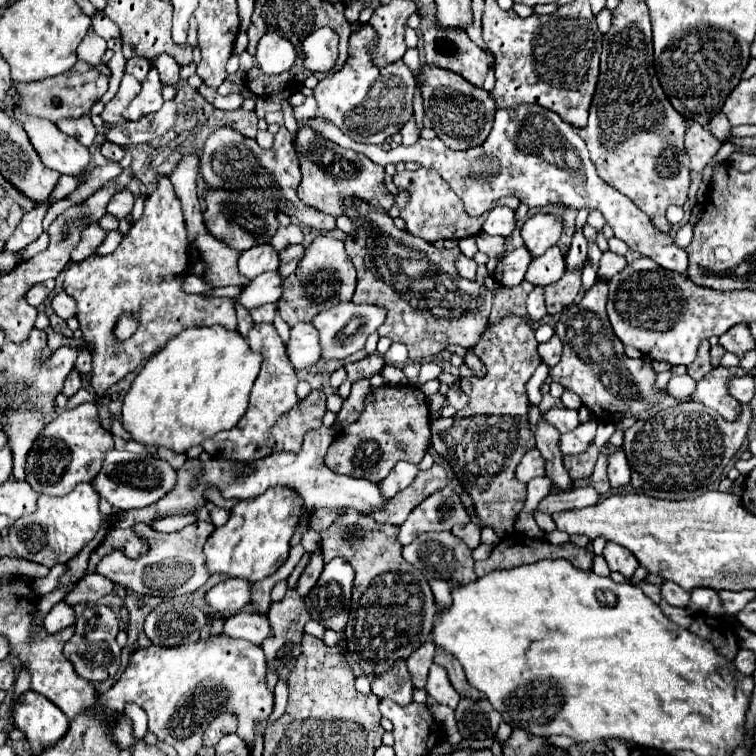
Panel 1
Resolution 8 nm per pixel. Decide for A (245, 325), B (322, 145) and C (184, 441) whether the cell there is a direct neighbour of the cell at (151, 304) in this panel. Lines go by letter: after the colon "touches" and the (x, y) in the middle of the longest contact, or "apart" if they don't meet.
A: touches (236, 315)
B: apart
C: touches (190, 328)

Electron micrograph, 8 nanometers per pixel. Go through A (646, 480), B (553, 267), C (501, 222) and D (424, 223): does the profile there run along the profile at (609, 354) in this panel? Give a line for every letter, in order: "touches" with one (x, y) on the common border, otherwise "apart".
A: touches (658, 410)
B: apart
C: apart
D: apart

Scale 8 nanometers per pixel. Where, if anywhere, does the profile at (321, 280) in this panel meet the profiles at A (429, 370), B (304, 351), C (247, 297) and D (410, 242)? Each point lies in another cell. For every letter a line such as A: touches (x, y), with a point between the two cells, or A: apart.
A: apart
B: touches (301, 322)
C: touches (281, 290)
D: touches (354, 267)

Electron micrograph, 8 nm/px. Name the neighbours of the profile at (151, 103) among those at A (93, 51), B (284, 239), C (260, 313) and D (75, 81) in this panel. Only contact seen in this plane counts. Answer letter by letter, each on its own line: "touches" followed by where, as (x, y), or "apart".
A: apart
B: apart
C: apart
D: apart

